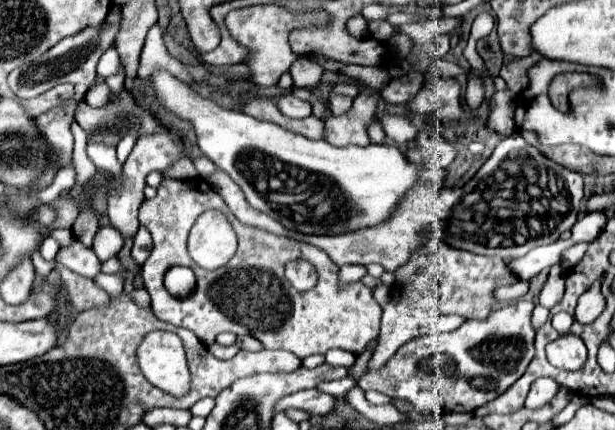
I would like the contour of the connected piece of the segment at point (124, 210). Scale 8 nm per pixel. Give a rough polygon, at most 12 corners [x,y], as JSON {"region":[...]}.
{"region":[[167,131],[139,139],[121,179],[107,183],[107,211],[121,235],[139,229],[145,177],[189,155]]}

